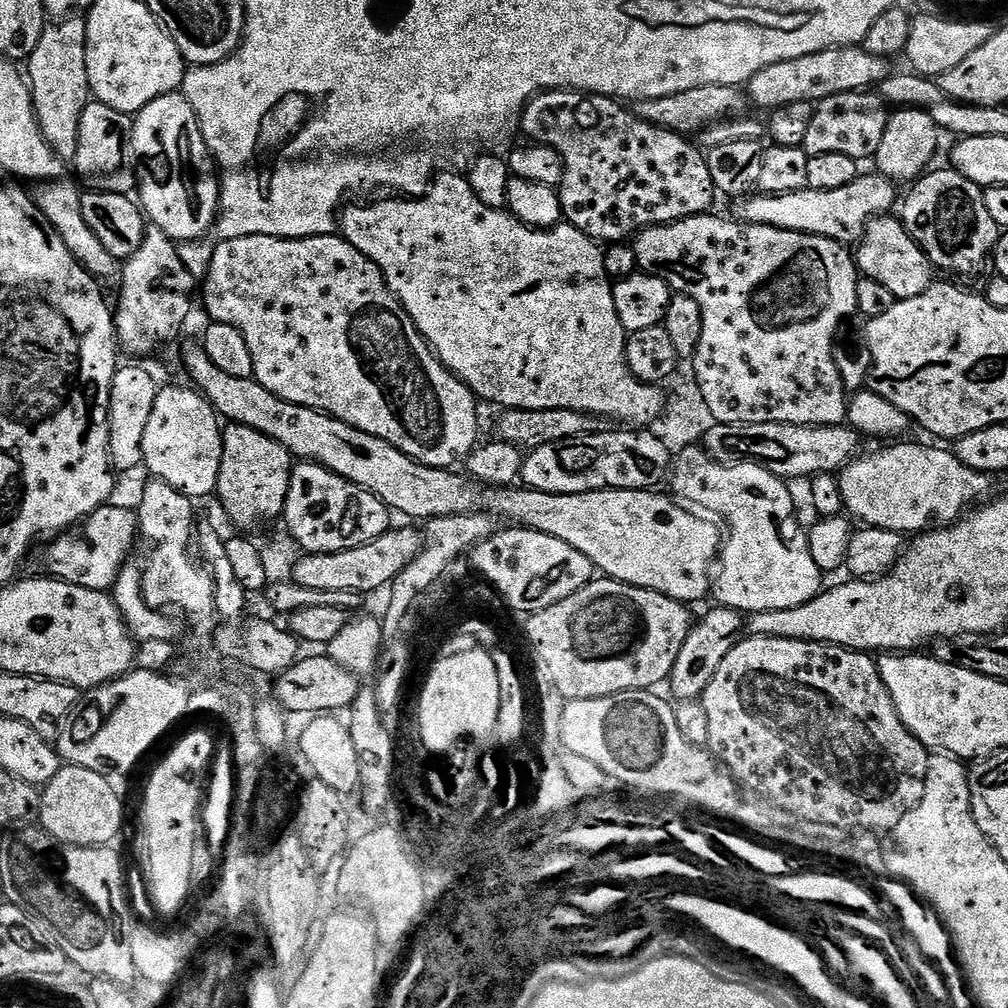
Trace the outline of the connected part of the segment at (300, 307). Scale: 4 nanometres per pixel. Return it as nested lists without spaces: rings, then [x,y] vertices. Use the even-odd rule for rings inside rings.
[[[333,234],[331,236],[311,236],[310,238],[298,238],[297,240],[287,240],[286,238],[278,238],[277,236],[243,236],[242,238],[234,238],[233,240],[220,240],[217,248],[213,247],[210,252],[208,261],[208,275],[202,284],[202,296],[204,292],[204,308],[208,311],[208,320],[225,324],[226,326],[234,326],[238,330],[242,330],[242,334],[246,338],[246,346],[250,346],[250,354],[254,358],[254,378],[262,386],[266,386],[266,390],[270,390],[270,394],[278,394],[278,398],[282,398],[286,402],[294,402],[298,406],[306,406],[313,408],[319,412],[325,412],[327,416],[338,418],[342,422],[346,422],[350,426],[354,426],[358,430],[362,430],[366,434],[374,434],[374,438],[382,438],[386,442],[390,442],[390,446],[394,446],[398,450],[402,450],[402,454],[406,454],[411,460],[416,460],[420,464],[425,464],[431,468],[451,469],[456,463],[467,461],[474,448],[478,444],[478,433],[472,429],[472,420],[478,415],[478,401],[476,396],[453,374],[448,367],[444,365],[436,357],[436,353],[432,351],[431,346],[424,341],[424,335],[414,326],[414,322],[406,314],[406,310],[396,300],[396,296],[388,289],[388,284],[384,280],[382,270],[378,270],[378,266],[374,266],[374,262],[370,262],[370,258],[366,258],[366,254],[362,254],[362,250],[358,250],[354,246],[350,246],[350,242],[345,240],[343,235]]]

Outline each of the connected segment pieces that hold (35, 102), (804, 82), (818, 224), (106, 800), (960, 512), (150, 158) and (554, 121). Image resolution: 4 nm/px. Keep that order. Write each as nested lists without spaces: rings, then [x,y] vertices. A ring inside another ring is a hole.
[[[69,14],[52,23],[45,27],[42,38],[38,38],[38,46],[34,46],[32,55],[26,61],[26,76],[32,89],[32,105],[38,126],[46,142],[61,160],[72,162],[78,150],[78,126],[82,122],[82,110],[86,110],[90,102],[86,74],[88,21],[83,15]]]
[[[863,46],[846,48],[827,48],[818,54],[806,54],[802,58],[790,58],[790,62],[774,62],[766,70],[758,70],[746,85],[746,95],[753,105],[765,110],[787,106],[790,102],[810,102],[816,104],[834,94],[863,92],[875,89],[886,77],[891,76],[894,68],[889,57],[875,56]]]
[[[861,174],[854,182],[850,182],[850,186],[841,186],[838,190],[819,192],[807,187],[800,192],[781,196],[752,194],[739,201],[741,204],[738,216],[746,224],[761,224],[782,230],[805,232],[815,236],[825,236],[845,246],[856,246],[864,237],[866,225],[878,216],[891,213],[892,203],[896,200],[897,185],[887,176],[871,175]]]
[[[68,764],[50,778],[50,782],[43,785],[40,793],[40,815],[38,817],[39,827],[48,832],[58,842],[70,846],[86,846],[87,848],[98,848],[113,843],[112,839],[120,832],[124,824],[124,804],[120,801],[121,793],[116,791],[109,777],[103,772],[86,770],[82,766]]]
[[[904,442],[893,443],[896,444],[893,448],[880,448],[877,452],[865,451],[838,473],[845,509],[849,513],[853,512],[865,525],[901,534],[909,534],[908,532],[919,534],[937,526],[955,524],[977,501],[989,495],[987,494],[989,473],[970,470],[970,466],[966,466],[957,458],[955,451],[948,449],[947,452],[944,449],[947,447],[944,446],[927,448],[924,444],[900,443]]]
[[[174,91],[135,113],[130,148],[138,173],[138,203],[145,217],[171,240],[204,240],[220,214],[220,177],[188,99]]]
[[[573,88],[537,92],[524,108],[520,132],[528,135],[525,137],[533,144],[545,144],[558,150],[564,163],[558,189],[564,220],[582,230],[582,234],[605,245],[627,241],[644,228],[673,224],[675,220],[684,220],[688,216],[705,215],[711,209],[708,207],[712,199],[718,196],[710,178],[707,155],[689,137],[638,118],[621,101],[610,96],[579,92]]]

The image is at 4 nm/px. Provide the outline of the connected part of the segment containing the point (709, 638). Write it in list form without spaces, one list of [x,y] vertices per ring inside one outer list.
[[[712,606],[701,620],[699,617],[693,623],[686,642],[682,642],[682,650],[678,650],[678,658],[674,658],[672,675],[667,679],[677,701],[700,700],[703,697],[706,686],[710,686],[710,678],[714,678],[714,674],[718,674],[718,666],[722,666],[722,658],[734,650],[745,628],[745,613],[719,606]]]

